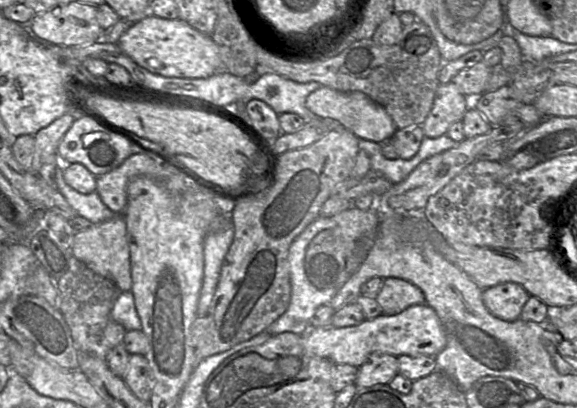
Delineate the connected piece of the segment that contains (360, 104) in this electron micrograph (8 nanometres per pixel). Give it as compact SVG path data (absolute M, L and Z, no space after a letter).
M321 86L307 96L305 105L318 117L335 119L358 138L368 141L386 142L397 130L386 110L360 91L340 92L327 86Z

